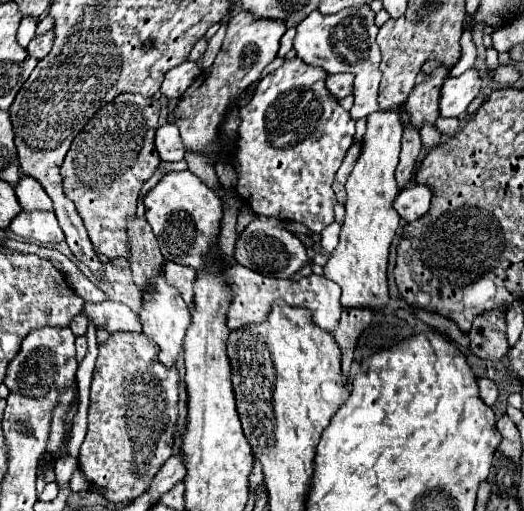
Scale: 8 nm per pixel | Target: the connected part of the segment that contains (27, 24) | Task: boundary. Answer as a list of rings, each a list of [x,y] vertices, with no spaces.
[[[23,17],[21,25],[19,25],[19,31],[17,31],[17,41],[27,47],[29,41],[35,37],[35,27],[37,27],[37,19],[33,17]]]

